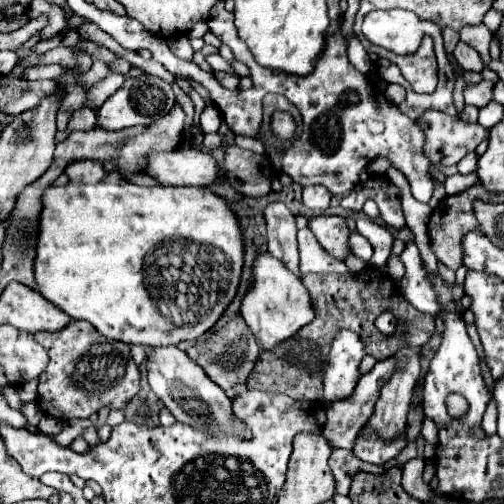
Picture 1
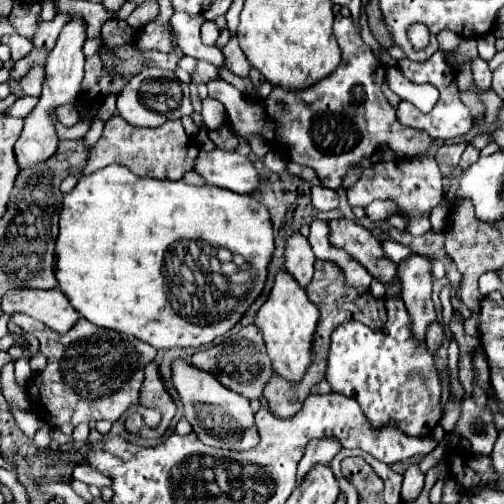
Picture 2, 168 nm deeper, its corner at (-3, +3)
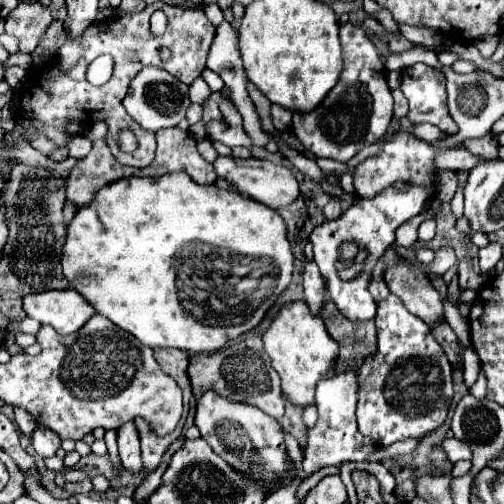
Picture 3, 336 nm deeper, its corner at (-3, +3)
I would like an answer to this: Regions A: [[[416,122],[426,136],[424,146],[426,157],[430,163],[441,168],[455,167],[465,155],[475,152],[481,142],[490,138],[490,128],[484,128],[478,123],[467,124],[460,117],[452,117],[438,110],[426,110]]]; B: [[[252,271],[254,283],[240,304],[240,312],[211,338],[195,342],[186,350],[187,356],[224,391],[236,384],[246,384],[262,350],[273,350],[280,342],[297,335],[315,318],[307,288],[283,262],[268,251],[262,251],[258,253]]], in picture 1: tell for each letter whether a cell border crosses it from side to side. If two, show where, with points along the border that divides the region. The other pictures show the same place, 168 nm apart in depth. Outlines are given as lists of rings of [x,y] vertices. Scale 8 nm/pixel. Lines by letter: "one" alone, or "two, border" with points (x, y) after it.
A: one
B: two, border (239, 312), (250, 331), (262, 349)

